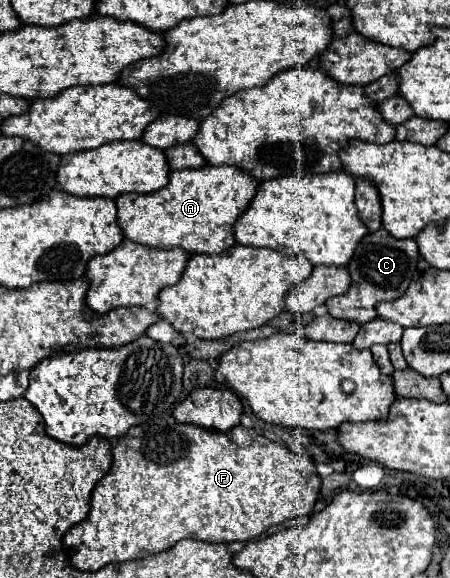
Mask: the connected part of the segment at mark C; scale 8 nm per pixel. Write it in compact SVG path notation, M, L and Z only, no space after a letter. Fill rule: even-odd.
M383 227L375 233L369 233L359 243L351 263L347 265L353 279L351 289L345 295L331 297L325 303L329 309L329 315L333 315L335 319L355 321L359 325L369 323L371 319L377 317L377 311L375 311L377 303L399 299L407 291L417 271L417 261L419 261L419 249L413 239L395 239Z

